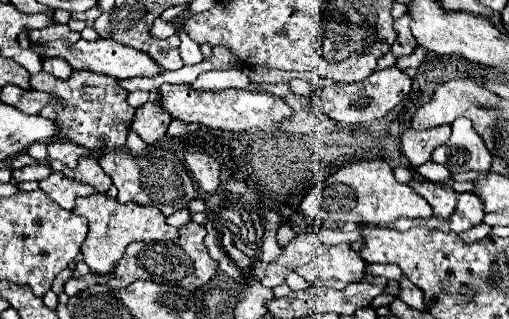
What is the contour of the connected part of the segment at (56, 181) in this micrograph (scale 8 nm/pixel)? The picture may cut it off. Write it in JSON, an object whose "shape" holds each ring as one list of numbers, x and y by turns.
{"shape":[[51,172,51,176,47,176,45,180,39,182,39,188,45,190,65,210,73,210,75,208,75,198,91,196,91,194,97,192,93,186,89,186,85,182,69,180,61,172]]}

